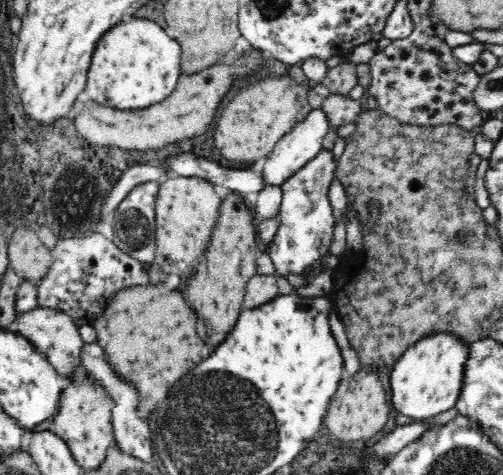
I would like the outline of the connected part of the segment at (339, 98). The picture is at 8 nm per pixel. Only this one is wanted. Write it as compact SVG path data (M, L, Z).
M329 94L324 98L322 108L333 127L351 125L366 110L363 99L354 99L349 94Z

